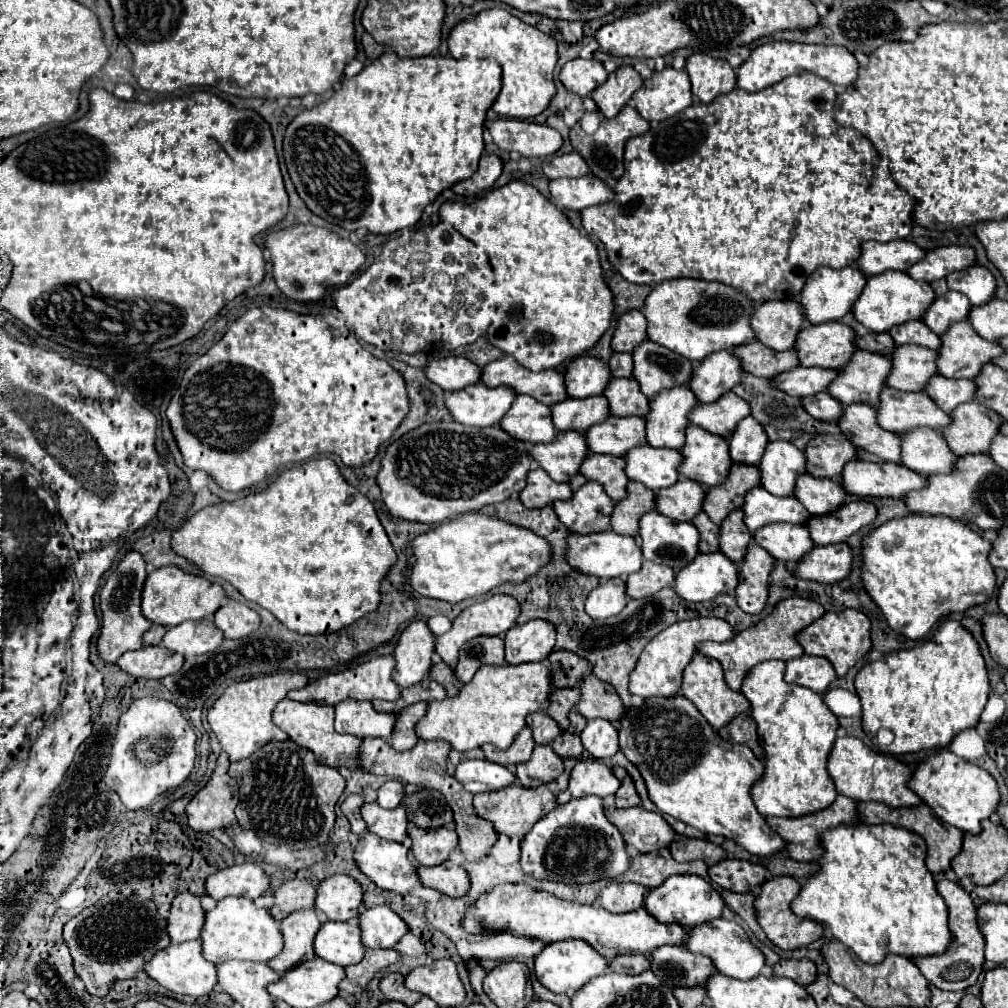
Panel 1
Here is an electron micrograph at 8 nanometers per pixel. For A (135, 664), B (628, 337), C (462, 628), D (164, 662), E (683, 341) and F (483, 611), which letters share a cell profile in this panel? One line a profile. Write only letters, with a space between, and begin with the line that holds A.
A D
B
C F
E

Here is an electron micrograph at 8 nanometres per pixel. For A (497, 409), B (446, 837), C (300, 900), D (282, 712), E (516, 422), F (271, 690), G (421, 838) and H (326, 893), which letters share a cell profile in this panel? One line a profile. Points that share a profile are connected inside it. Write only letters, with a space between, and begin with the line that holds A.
A
B G
C
D
E
F
H

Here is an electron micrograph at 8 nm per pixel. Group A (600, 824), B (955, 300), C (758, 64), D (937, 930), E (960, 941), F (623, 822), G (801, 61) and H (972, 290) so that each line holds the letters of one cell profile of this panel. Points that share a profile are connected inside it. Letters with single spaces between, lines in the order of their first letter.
A
B
C G
D
E
F
H

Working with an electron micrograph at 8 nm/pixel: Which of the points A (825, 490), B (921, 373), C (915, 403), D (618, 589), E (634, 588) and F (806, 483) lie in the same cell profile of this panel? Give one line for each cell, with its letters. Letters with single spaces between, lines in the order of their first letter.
A F
B
C
D
E

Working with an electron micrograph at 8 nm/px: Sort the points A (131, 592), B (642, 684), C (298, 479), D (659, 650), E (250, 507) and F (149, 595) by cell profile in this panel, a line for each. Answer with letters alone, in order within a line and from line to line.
A
B D
C E
F

